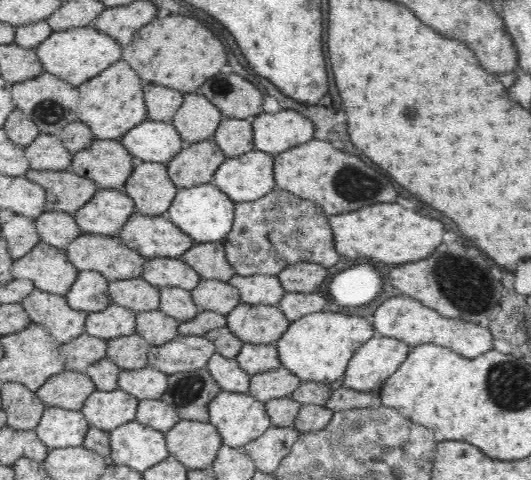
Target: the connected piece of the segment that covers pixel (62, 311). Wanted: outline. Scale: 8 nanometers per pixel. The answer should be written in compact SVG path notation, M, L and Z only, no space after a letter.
M34 288L20 304L31 322L42 325L59 345L70 342L84 332L87 312L68 306L65 296Z

